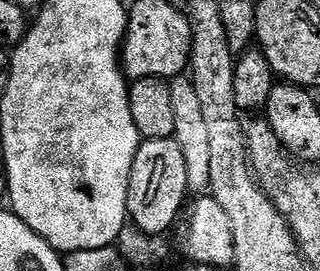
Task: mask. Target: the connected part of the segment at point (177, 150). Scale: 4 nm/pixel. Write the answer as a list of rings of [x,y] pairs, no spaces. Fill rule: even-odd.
[[[176,138],[144,140],[135,153],[129,178],[127,215],[132,226],[152,237],[171,230],[173,222],[181,215],[185,195],[189,194],[187,161],[184,160],[184,151]]]

